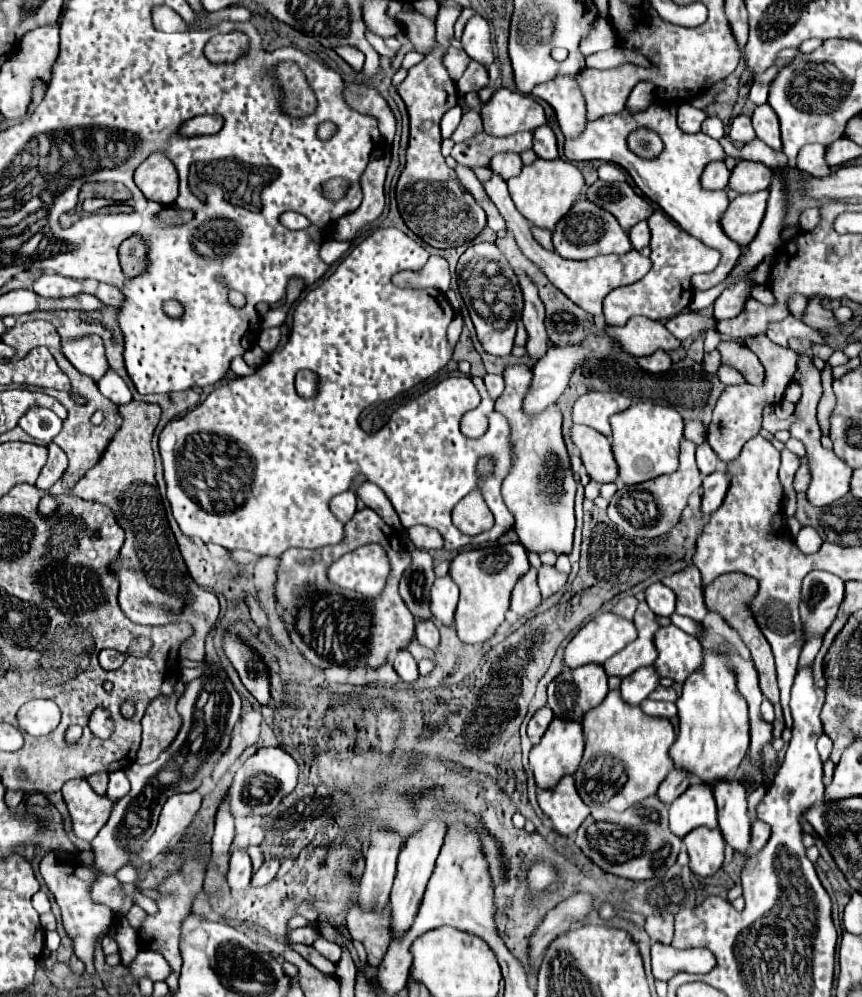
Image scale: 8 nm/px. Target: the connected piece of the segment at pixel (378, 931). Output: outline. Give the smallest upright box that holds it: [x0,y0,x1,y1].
[348,905,390,965]

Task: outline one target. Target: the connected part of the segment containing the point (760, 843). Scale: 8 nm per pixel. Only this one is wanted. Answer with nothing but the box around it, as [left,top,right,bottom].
[750,819,770,851]

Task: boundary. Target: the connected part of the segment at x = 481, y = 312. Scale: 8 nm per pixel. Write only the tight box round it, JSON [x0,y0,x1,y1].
[456,243,522,357]

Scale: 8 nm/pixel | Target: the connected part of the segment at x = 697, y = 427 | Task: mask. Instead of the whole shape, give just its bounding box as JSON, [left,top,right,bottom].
[684,421,706,445]

